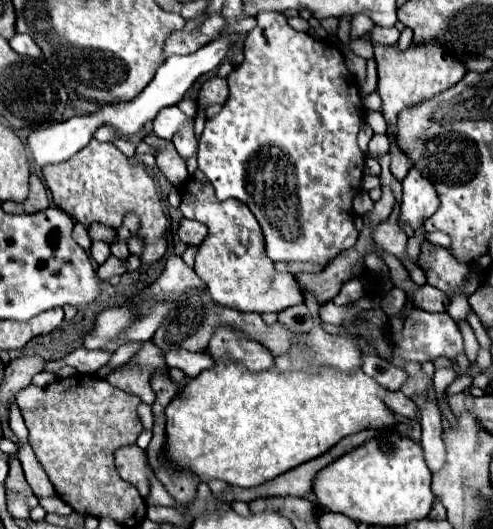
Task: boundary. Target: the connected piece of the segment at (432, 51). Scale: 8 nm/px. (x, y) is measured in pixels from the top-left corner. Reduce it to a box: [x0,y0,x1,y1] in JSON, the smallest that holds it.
[375,44,467,136]

